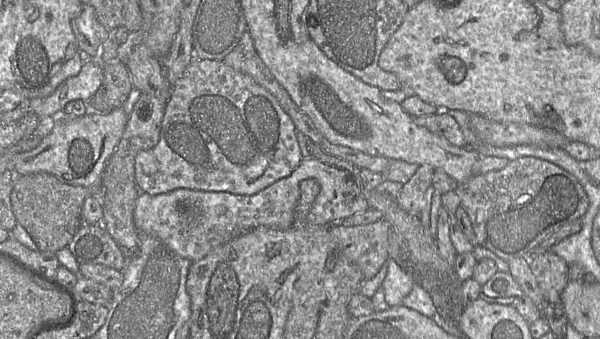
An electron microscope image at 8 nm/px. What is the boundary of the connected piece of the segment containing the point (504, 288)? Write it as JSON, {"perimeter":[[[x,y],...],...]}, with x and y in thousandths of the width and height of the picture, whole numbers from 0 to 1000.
{"perimeter":[[[828,799],[802,847],[800,876],[813,894],[855,903],[873,861],[848,802]]]}

